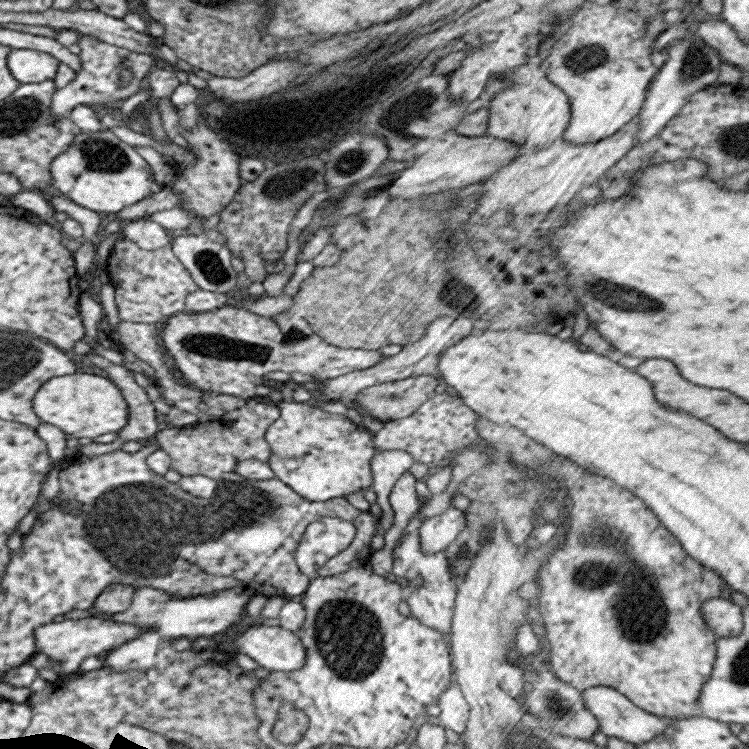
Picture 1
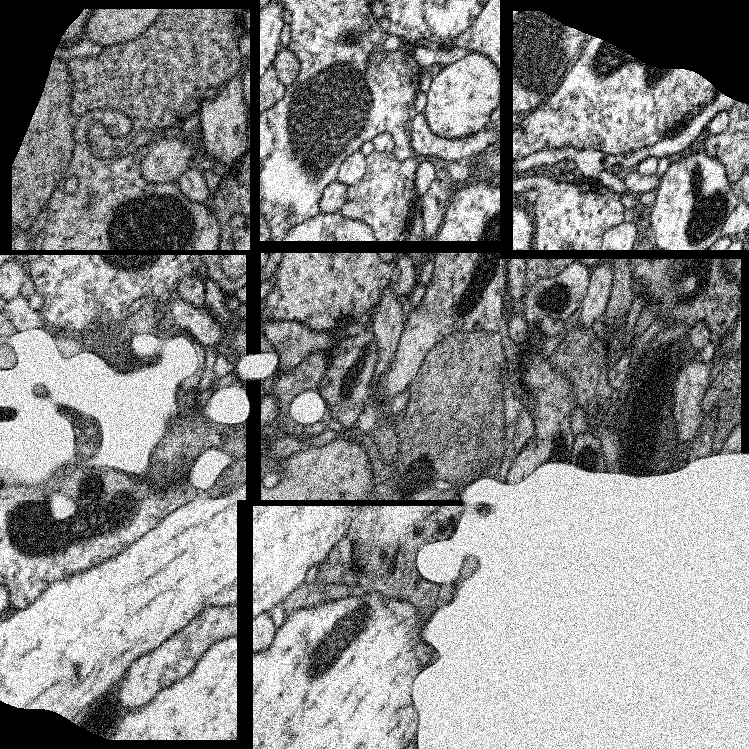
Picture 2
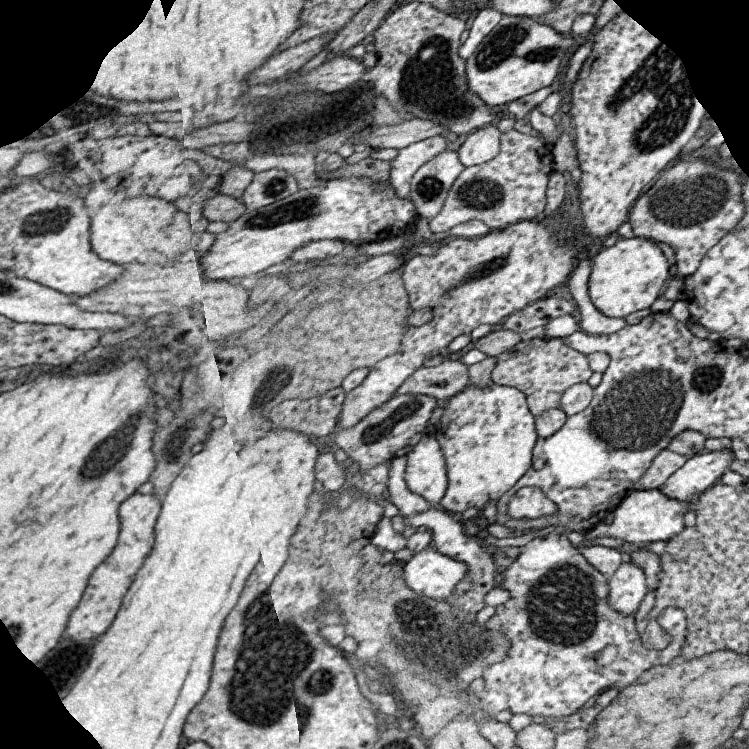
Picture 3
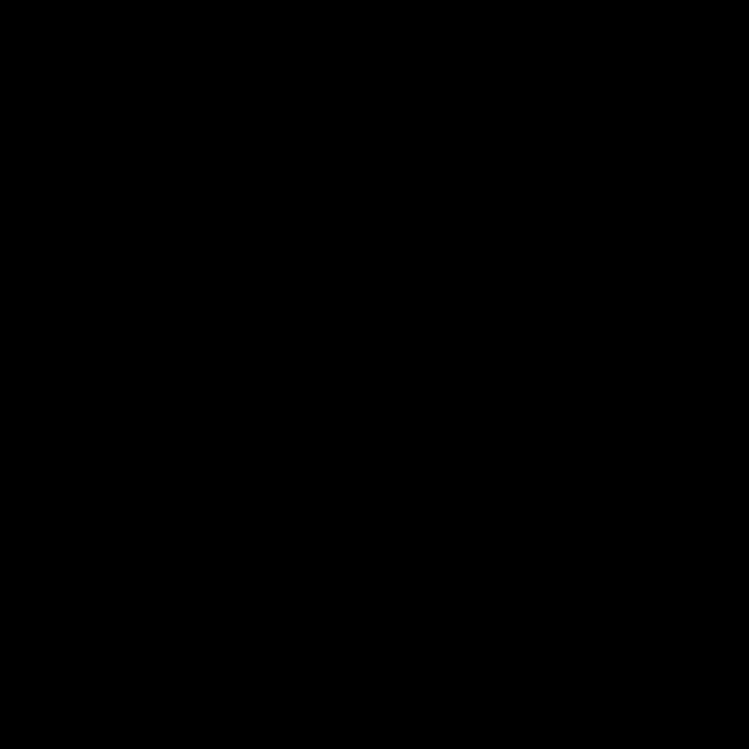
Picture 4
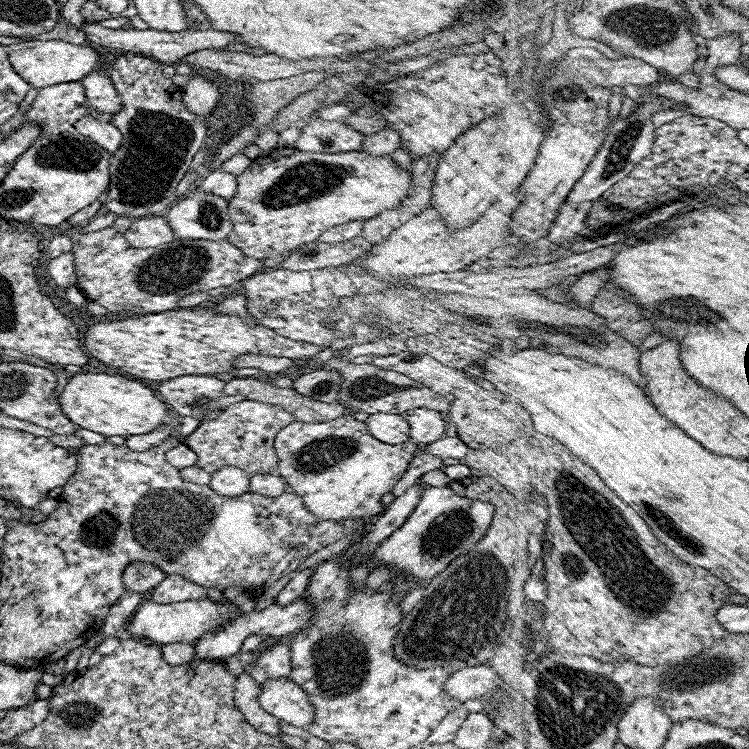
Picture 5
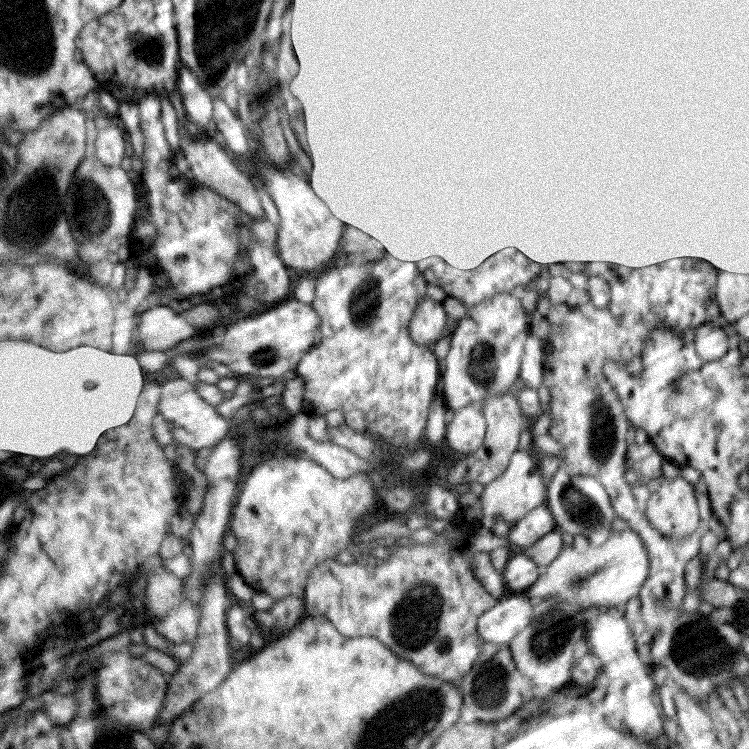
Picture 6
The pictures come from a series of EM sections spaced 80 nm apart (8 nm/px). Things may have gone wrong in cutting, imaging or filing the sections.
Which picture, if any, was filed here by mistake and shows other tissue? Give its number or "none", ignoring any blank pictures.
6

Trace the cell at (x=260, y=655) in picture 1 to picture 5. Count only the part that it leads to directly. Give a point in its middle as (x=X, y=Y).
(x=283, y=700)

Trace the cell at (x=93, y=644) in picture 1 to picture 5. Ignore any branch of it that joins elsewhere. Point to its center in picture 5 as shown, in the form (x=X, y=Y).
(x=185, y=622)

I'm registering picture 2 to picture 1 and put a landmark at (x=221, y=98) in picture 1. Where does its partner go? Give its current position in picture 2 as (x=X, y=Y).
(x=689, y=373)

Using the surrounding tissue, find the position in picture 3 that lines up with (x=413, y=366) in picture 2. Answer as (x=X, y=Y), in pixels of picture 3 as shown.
(x=385, y=364)

